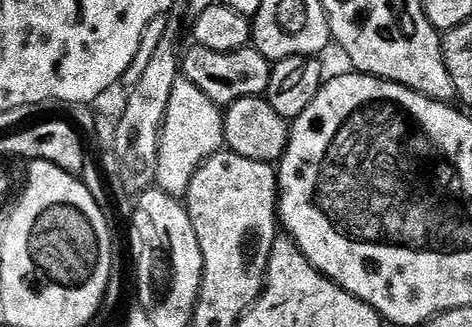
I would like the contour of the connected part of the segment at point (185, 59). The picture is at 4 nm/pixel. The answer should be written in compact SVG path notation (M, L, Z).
M191 46L181 56L182 75L193 82L201 94L220 106L228 106L250 96L262 97L269 86L272 67L272 61L263 57L253 46L242 48L240 52L218 52Z

